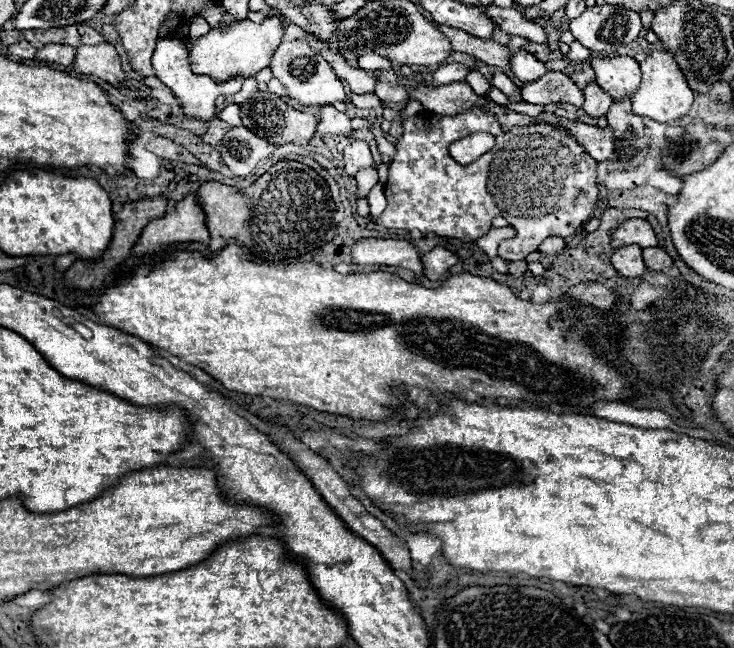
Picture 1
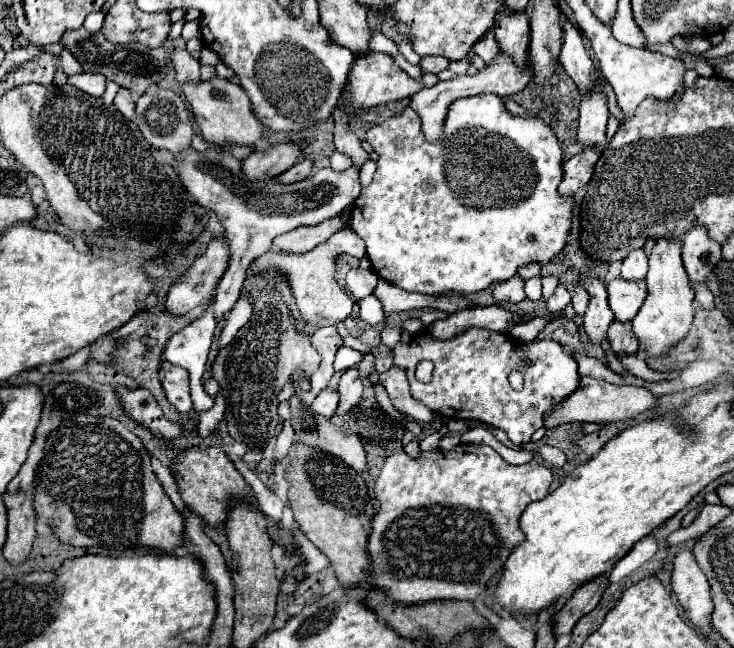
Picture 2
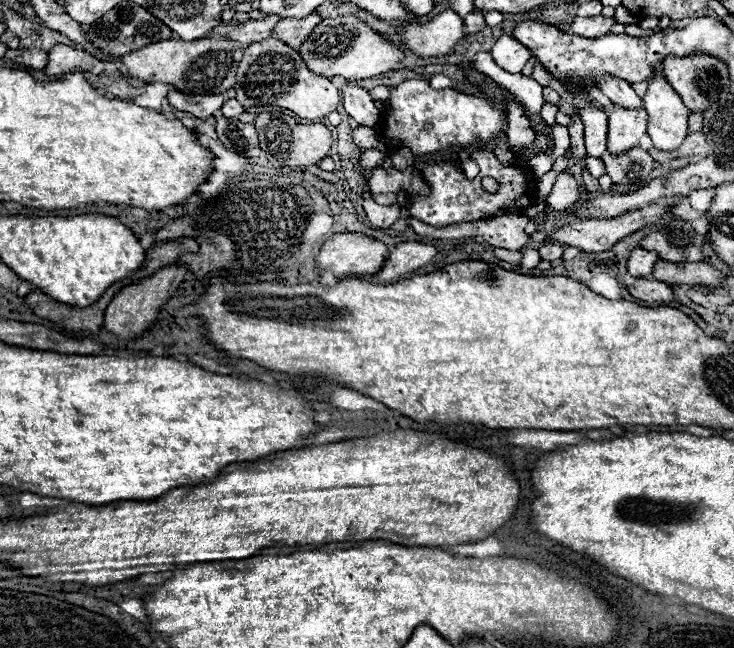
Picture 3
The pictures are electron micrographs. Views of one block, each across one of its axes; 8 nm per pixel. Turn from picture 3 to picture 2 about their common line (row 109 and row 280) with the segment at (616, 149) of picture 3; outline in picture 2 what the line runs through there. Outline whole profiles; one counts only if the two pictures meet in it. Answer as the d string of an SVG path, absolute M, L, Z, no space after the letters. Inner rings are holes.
M614 278L612 282L606 284L608 290L608 304L614 312L614 320L618 322L630 322L642 302L646 300L646 282L638 280L638 282L626 282L622 278Z

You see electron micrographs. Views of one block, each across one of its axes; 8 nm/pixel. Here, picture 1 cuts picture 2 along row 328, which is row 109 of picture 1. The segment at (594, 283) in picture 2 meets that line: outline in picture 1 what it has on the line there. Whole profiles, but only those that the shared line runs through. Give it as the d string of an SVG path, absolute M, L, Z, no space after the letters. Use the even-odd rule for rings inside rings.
M588 82L584 86L584 110L594 116L594 118L600 118L608 112L610 104L612 104L612 98L608 98L608 94L596 84L596 82Z

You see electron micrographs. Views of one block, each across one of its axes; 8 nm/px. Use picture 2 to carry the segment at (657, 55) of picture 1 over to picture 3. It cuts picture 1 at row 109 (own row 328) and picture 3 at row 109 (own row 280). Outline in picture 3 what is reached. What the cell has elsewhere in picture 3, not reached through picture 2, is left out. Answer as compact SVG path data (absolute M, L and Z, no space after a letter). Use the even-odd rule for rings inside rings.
M654 74L648 80L648 90L642 96L648 110L648 136L658 150L674 150L688 134L688 108L672 92L672 86L662 74Z

